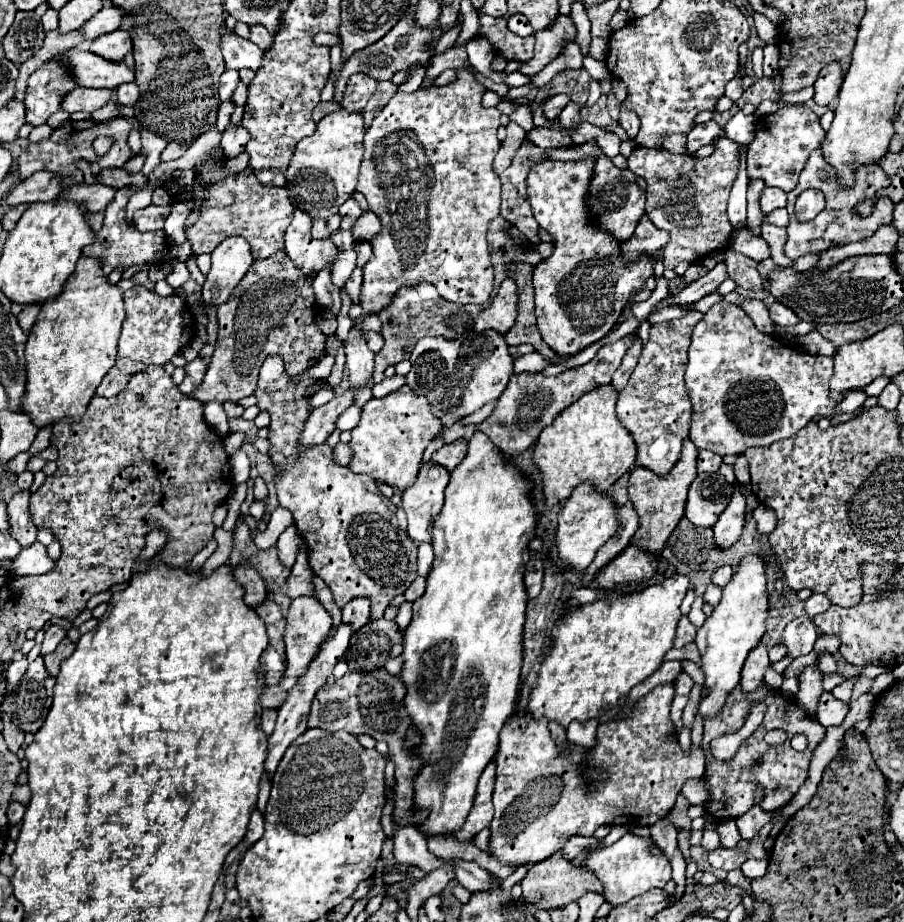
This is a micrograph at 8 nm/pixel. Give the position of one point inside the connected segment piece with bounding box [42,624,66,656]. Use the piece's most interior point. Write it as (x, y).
(54, 635)

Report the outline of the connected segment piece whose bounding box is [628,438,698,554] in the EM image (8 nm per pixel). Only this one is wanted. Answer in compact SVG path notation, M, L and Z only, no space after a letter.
M686 438L684 446L682 446L682 456L668 474L658 476L652 470L646 470L644 466L642 468L634 466L630 470L628 496L634 504L634 510L638 510L638 516L640 516L640 528L632 538L634 546L640 546L642 550L654 552L654 554L662 552L668 536L672 534L672 530L676 528L676 524L680 522L680 518L684 514L686 494L688 494L692 480L696 478L696 460L698 460L698 448L690 442L690 438Z

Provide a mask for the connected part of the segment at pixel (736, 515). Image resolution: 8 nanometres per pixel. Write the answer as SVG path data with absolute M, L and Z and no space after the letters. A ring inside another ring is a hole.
M736 490L732 502L728 504L724 514L720 516L720 520L712 528L714 530L714 546L720 546L722 550L726 550L726 548L730 548L732 544L738 542L742 528L744 528L744 522L746 522L744 512L746 512L746 500Z

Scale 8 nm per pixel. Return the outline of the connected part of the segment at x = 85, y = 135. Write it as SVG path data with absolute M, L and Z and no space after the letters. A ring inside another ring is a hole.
M112 118L108 122L96 122L96 120L74 122L74 120L66 120L62 126L54 128L52 134L46 140L40 140L38 144L30 144L22 150L22 160L18 158L18 174L24 180L24 178L32 176L38 170L48 170L48 172L58 174L62 178L62 186L68 188L70 180L64 180L64 178L70 178L70 174L74 174L74 168L76 168L78 160L86 160L90 164L96 162L102 168L122 168L132 156L132 150L126 142L132 126L134 126L132 120L128 120L128 118ZM98 136L110 136L110 138L116 140L116 144L112 146L112 150L106 156L96 156L96 152L92 148L92 142ZM70 168L72 168L72 172L70 172Z

